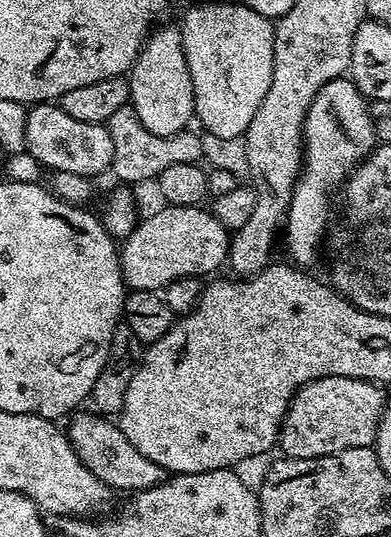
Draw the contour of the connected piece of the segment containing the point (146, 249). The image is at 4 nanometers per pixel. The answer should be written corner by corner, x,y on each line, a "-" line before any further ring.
206,206
160,208
148,219
140,218
131,234
122,240
119,266
123,269
123,282
131,291
162,292
174,279
204,277
227,263
231,235

